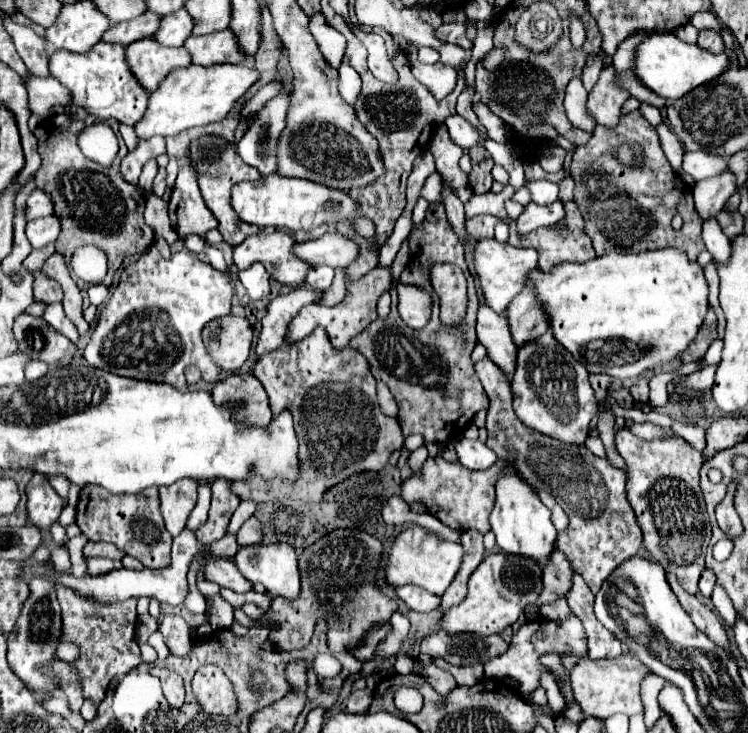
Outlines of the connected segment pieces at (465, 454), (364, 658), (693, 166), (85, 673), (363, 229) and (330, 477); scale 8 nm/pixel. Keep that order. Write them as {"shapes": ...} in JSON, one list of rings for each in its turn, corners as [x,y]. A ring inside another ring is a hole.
{"shapes":[[[[458,438],[454,442],[454,448],[458,454],[458,462],[468,470],[486,470],[498,460],[498,456],[480,440]]],[[[382,624],[378,628],[372,628],[372,632],[364,638],[364,644],[360,644],[356,648],[356,652],[352,652],[360,662],[370,662],[374,658],[374,652],[376,652],[376,646],[378,642],[388,634],[390,630],[390,624]]],[[[686,152],[682,160],[682,172],[692,176],[694,180],[704,180],[726,170],[728,162],[724,158],[716,158],[704,152]]],[[[58,588],[58,602],[62,606],[62,642],[76,642],[80,646],[80,658],[74,666],[82,674],[84,698],[92,698],[96,704],[104,700],[110,680],[118,672],[130,672],[140,664],[140,650],[134,640],[136,628],[136,600],[124,600],[120,604],[92,604],[80,600],[76,592]]],[[[358,216],[358,218],[354,220],[354,228],[356,228],[356,232],[360,232],[364,238],[368,238],[368,240],[374,238],[374,224],[372,224],[368,218]]],[[[314,328],[314,332],[300,340],[300,344],[288,344],[284,342],[280,348],[262,354],[256,364],[252,366],[252,374],[262,382],[270,396],[270,408],[276,416],[280,408],[290,408],[294,416],[294,428],[300,440],[300,478],[292,484],[270,484],[256,476],[248,478],[246,482],[234,482],[232,492],[240,500],[254,500],[256,504],[268,502],[268,500],[280,500],[280,498],[292,498],[302,502],[320,502],[324,498],[324,492],[340,484],[342,480],[348,480],[348,476],[360,474],[360,472],[380,472],[394,450],[402,448],[404,436],[400,432],[398,420],[384,416],[380,412],[378,400],[376,400],[376,382],[370,372],[368,360],[352,348],[332,348],[332,342],[328,340],[328,334],[322,332],[322,328]],[[366,400],[366,412],[360,412],[360,402]]]]}

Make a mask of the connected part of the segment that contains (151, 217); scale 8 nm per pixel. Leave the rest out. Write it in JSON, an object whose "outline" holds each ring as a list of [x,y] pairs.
{"outline":[[[152,194],[146,198],[146,212],[144,212],[144,218],[146,218],[146,224],[158,234],[158,236],[164,236],[168,244],[174,244],[178,242],[178,236],[170,224],[170,218],[168,218],[168,202],[162,200],[160,196]]]}

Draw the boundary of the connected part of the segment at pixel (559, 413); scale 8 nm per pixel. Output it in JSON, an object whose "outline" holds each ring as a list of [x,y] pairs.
{"outline":[[[552,330],[546,332],[546,346],[540,338],[518,348],[512,398],[516,416],[528,428],[568,444],[584,444],[588,424],[598,414],[598,402],[588,382],[588,370],[562,344],[556,344]]]}

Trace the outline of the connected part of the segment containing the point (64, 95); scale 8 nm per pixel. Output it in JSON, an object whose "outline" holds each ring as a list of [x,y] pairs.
{"outline":[[[30,76],[26,88],[28,88],[28,98],[30,98],[30,110],[40,116],[48,116],[50,106],[56,106],[56,104],[70,106],[72,104],[70,92],[52,76],[50,78]]]}

